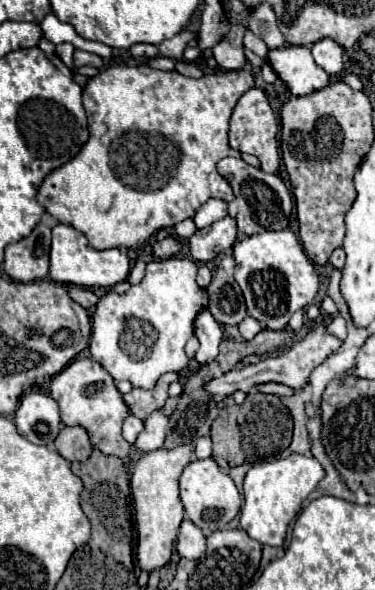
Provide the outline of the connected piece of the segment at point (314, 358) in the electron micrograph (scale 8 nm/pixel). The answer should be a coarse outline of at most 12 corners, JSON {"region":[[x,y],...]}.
{"region":[[315,320],[277,358],[231,370],[205,384],[213,396],[279,382],[303,390],[315,366],[343,340]]}

